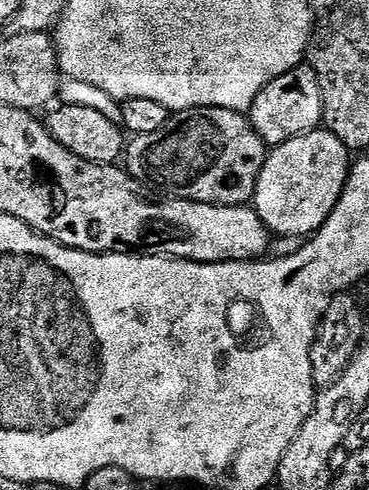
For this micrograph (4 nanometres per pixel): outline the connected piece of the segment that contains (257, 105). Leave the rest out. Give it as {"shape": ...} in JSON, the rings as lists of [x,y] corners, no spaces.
{"shape":[[[306,62],[298,64],[293,70],[273,78],[257,94],[249,109],[249,119],[253,130],[268,146],[284,144],[298,136],[320,131],[323,124],[323,91],[317,78],[317,70]]]}

